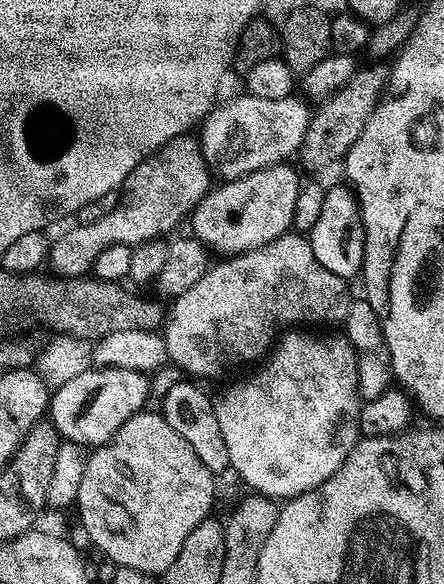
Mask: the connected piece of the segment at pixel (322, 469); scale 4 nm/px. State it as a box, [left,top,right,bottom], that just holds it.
[214,331,362,499]

